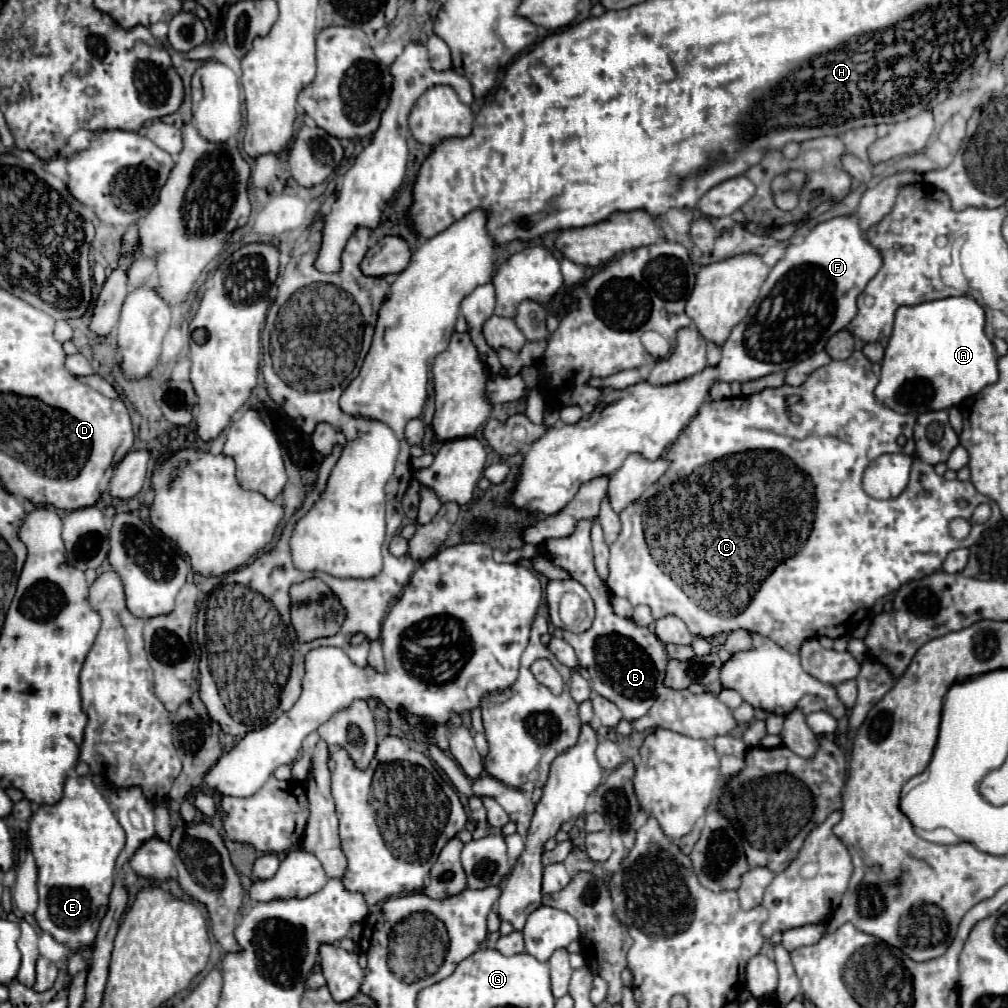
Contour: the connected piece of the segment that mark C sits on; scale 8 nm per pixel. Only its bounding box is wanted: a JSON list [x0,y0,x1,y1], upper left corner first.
[605,351,1001,653]

